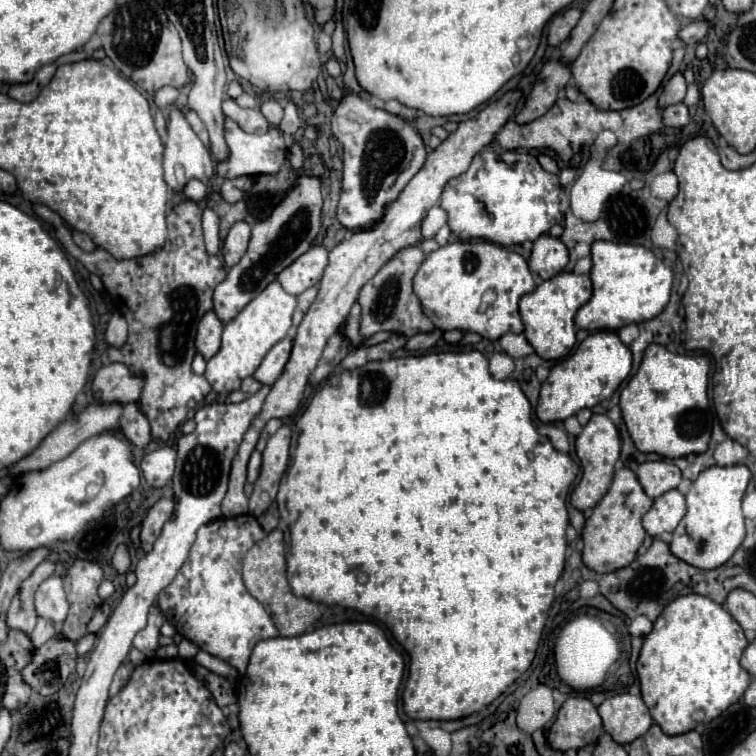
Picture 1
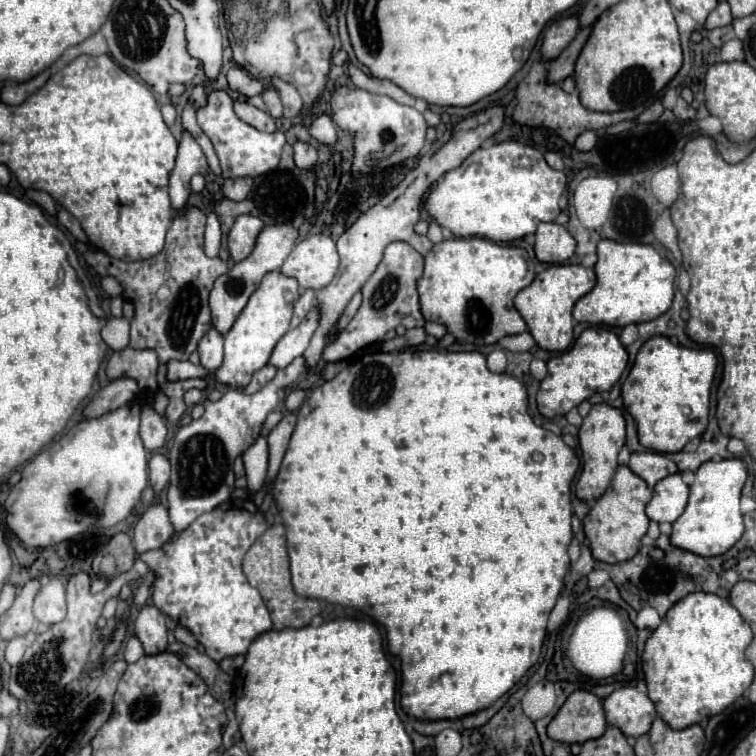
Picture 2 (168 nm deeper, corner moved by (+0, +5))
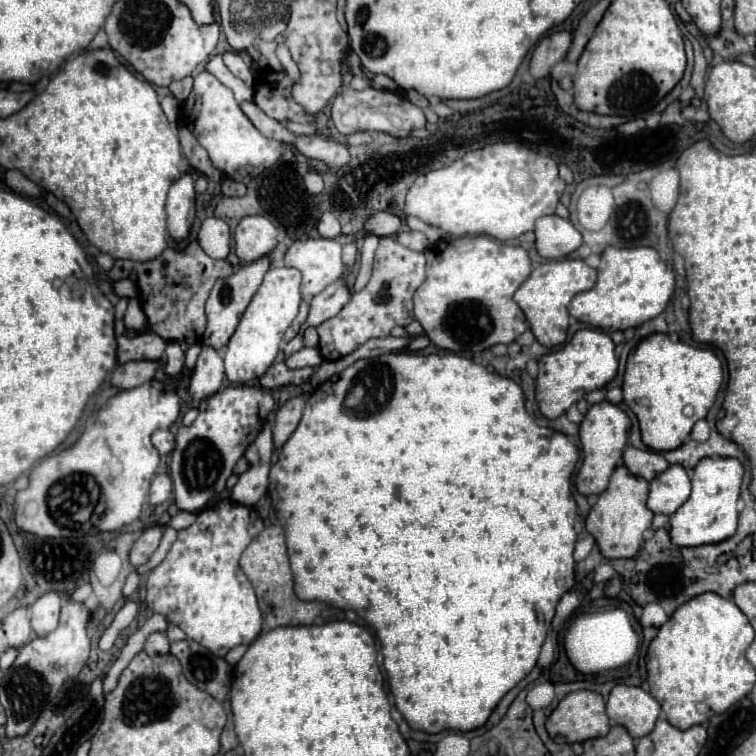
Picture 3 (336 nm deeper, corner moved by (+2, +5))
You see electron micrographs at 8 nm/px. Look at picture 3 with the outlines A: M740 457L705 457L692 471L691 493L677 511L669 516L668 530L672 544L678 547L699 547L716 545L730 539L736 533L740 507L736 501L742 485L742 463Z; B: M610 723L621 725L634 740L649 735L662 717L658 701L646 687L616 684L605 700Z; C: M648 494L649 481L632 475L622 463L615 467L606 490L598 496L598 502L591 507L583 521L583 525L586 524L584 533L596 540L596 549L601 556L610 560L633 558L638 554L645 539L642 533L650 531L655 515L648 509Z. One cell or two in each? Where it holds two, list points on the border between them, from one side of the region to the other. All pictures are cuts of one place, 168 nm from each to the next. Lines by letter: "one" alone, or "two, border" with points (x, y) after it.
A: one
B: one
C: one

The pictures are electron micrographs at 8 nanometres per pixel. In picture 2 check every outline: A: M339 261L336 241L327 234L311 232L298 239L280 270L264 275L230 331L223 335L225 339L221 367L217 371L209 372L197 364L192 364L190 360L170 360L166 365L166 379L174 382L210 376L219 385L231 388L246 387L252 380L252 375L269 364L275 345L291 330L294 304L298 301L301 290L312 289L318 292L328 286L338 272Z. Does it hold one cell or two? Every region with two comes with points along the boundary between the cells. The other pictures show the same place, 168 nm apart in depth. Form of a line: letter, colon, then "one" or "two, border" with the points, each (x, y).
A: two, border (278, 270), (287, 276), (292, 276), (297, 281), (300, 290)

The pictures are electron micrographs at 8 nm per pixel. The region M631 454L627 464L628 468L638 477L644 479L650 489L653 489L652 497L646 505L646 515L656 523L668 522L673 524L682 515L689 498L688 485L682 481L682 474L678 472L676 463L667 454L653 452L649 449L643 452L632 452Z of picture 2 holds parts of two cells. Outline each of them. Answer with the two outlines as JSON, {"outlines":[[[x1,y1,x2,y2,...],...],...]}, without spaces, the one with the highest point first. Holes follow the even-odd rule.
{"outlines":[[[649,449,643,452,632,452,631,454,627,464,628,468,638,477,644,479,650,489,653,489,660,479,678,472,676,463,667,454,653,452]],[[676,472,656,483,645,510,651,521,673,524,682,515,689,498,688,485,682,480,682,474]]]}

